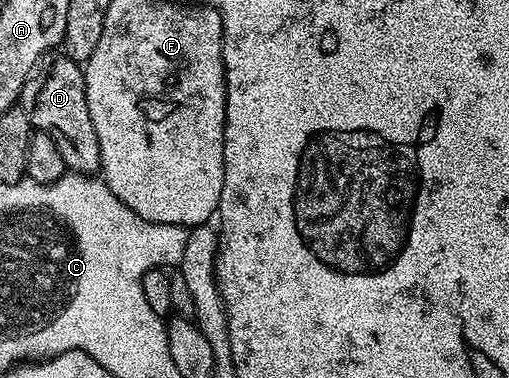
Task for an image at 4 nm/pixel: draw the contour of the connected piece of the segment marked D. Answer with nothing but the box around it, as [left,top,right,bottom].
[18,52,100,176]

